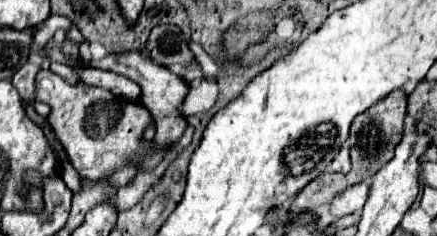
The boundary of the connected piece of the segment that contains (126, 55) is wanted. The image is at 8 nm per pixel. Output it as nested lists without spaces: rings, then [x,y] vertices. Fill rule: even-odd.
[[[51,38],[51,40],[45,44],[45,54],[49,56],[51,62],[61,62],[61,64],[69,64],[69,66],[83,66],[83,68],[111,70],[111,72],[115,72],[115,74],[121,74],[121,76],[127,76],[127,78],[135,80],[135,82],[145,90],[145,102],[143,102],[145,108],[147,108],[147,110],[153,114],[153,118],[157,120],[155,146],[159,146],[159,150],[161,150],[163,146],[167,148],[171,142],[177,142],[177,140],[181,138],[187,122],[185,122],[185,118],[181,116],[179,108],[181,108],[183,98],[185,98],[185,94],[187,94],[187,90],[189,90],[187,84],[181,80],[181,76],[171,74],[171,72],[169,72],[167,68],[163,68],[163,66],[157,66],[153,60],[149,60],[149,58],[147,58],[145,54],[141,54],[141,52],[111,52],[107,58],[103,58],[103,60],[99,60],[99,62],[95,62],[95,60],[91,60],[91,62],[83,62],[83,60],[71,62],[71,60],[63,54],[61,42],[55,40],[55,38]]]

